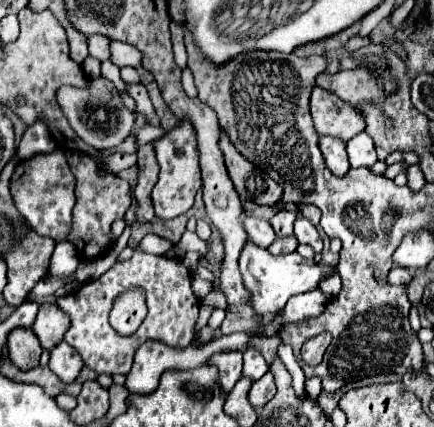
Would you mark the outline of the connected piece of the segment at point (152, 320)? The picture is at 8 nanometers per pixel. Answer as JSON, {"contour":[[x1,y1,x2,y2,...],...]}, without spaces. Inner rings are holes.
{"contour":[[136,251,128,261,114,265,100,279,84,283,78,291,72,291,68,297,58,299,56,303,64,313,70,315,72,321,68,333,64,335,64,341,72,345,84,359,86,367,90,367,98,375,126,375,132,367,132,357,136,349,150,339,166,343,170,347,188,347,196,335,194,327,200,309,200,301,190,289,190,271,180,261,162,259,144,251],[132,287,144,289,148,315,134,335,122,337,110,326,110,311,114,301]]}

